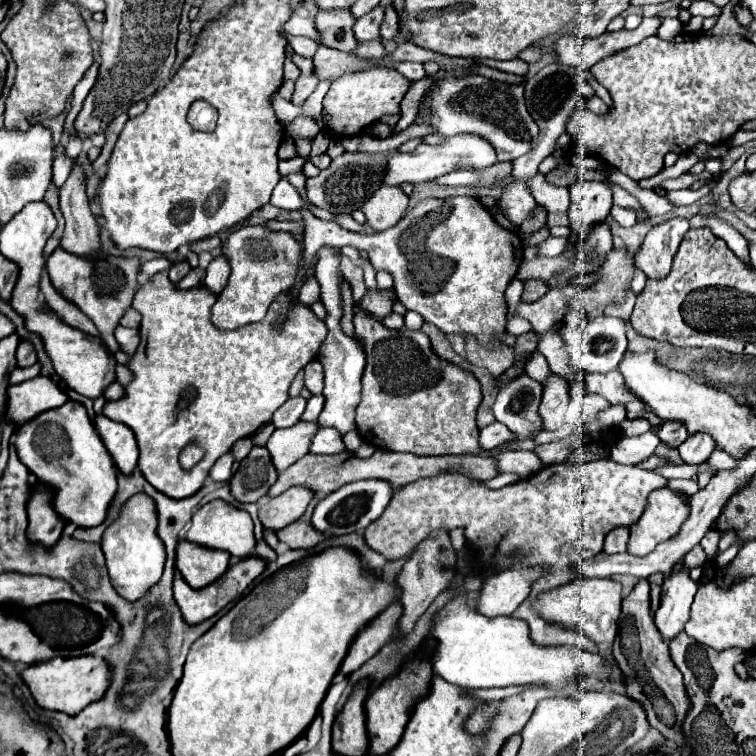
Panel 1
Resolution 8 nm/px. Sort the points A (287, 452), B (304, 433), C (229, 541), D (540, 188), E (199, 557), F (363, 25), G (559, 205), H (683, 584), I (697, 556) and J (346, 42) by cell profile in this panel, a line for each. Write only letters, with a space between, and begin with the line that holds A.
A B
C
D G
E
F
H
I
J

